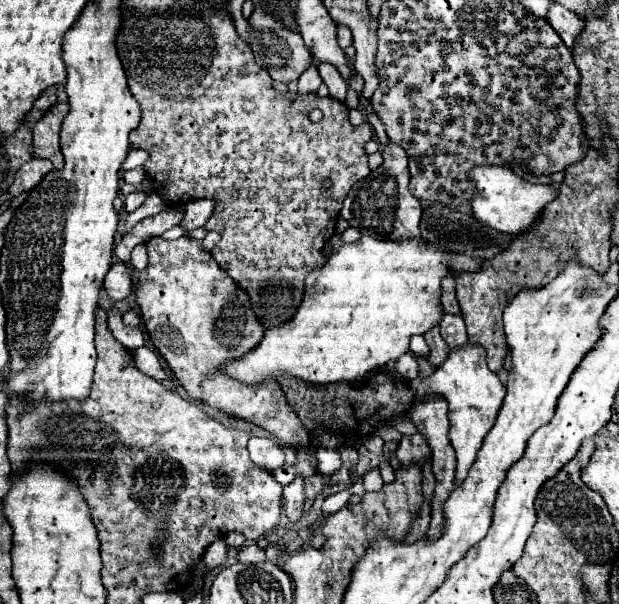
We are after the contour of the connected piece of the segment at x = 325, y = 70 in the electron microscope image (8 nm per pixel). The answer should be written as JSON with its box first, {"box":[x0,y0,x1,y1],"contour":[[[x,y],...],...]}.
{"box":[318,64,346,100],"contour":[[[318,64],[318,74],[326,82],[332,98],[346,100],[346,82],[342,80],[342,76],[340,76],[340,72],[336,68],[332,68],[330,64]]]}

